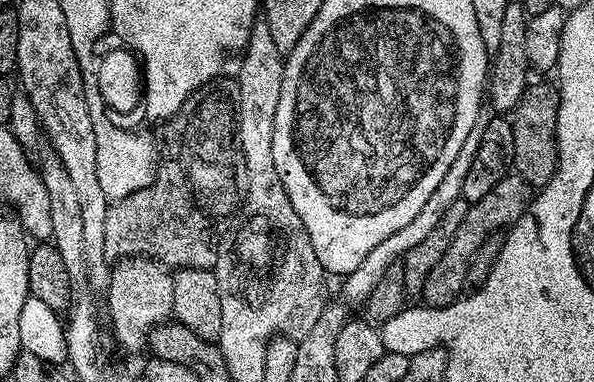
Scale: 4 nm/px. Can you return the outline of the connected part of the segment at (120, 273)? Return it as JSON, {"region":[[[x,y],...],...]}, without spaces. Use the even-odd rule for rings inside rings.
{"region":[[[130,256],[112,268],[111,282],[105,291],[111,321],[127,349],[144,349],[154,329],[158,329],[172,316],[173,273],[149,256]]]}

